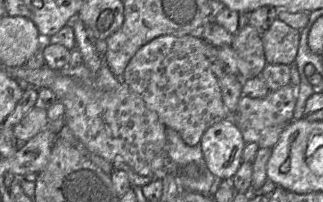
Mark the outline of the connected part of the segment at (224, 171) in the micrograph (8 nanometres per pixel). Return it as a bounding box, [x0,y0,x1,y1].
[200,117,246,179]

